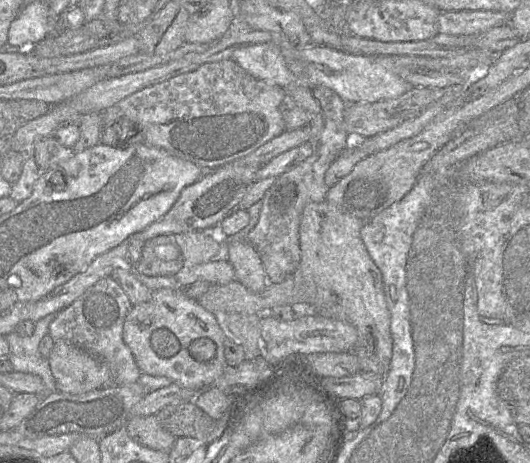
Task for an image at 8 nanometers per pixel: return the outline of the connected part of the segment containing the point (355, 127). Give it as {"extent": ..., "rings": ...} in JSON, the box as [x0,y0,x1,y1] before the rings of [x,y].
{"extent":[343,86,444,138],"rings":[[[415,86],[395,98],[380,100],[377,102],[346,104],[343,114],[344,128],[349,134],[356,134],[365,138],[374,136],[394,128],[408,119],[420,115],[425,109],[439,100],[444,92],[444,88],[421,88]]]}

